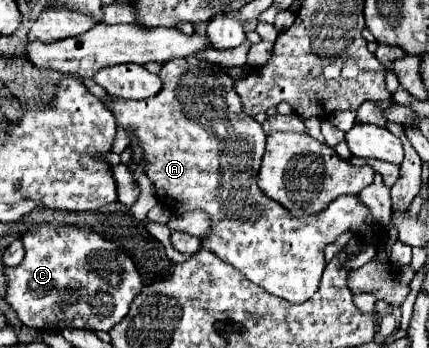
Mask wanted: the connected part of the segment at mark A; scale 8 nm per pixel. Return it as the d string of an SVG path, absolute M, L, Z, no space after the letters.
M198 57L170 59L158 73L164 87L160 95L144 101L122 101L114 99L106 103L116 115L116 123L132 129L140 141L146 157L146 175L158 191L158 201L162 201L170 211L206 211L212 219L212 235L204 239L204 245L214 251L222 261L234 265L252 283L260 285L268 293L282 297L290 303L308 301L320 285L324 271L324 249L334 243L344 231L364 235L370 239L370 231L378 229L372 223L368 207L358 199L358 195L348 195L332 201L326 211L310 219L294 219L278 203L264 197L256 185L256 161L262 161L266 133L262 125L244 115L240 107L240 97L232 91L232 77L216 65L210 65Z

